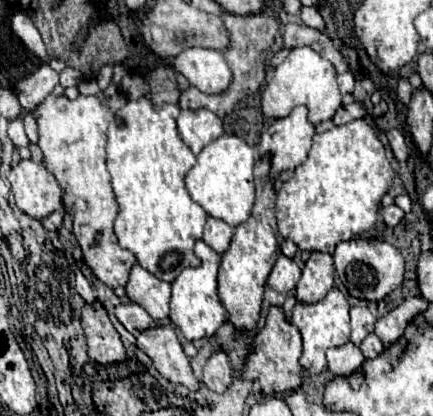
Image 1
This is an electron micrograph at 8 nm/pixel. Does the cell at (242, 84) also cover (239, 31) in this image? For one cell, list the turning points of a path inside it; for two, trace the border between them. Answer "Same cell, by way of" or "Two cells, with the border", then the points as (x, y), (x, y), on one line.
Same cell, by way of (244, 58)

